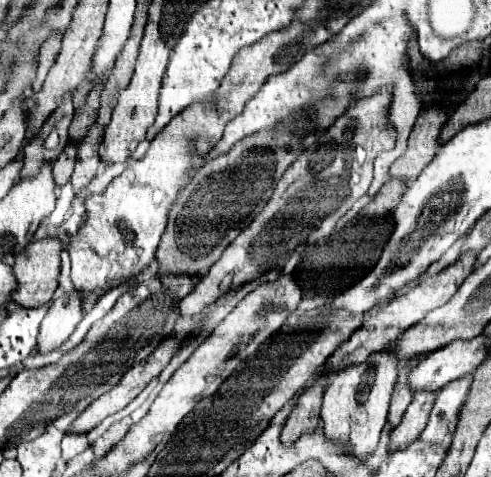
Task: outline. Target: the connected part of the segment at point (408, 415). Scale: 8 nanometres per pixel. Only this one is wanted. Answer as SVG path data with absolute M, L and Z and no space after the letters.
M420 390L420 392L414 394L410 406L406 408L406 412L404 412L404 416L402 416L402 422L390 432L390 444L388 444L388 450L390 450L390 446L394 446L394 450L398 450L398 446L406 446L406 444L414 442L414 440L420 436L420 432L424 430L424 426L426 426L426 422L428 422L428 414L430 414L430 410L432 410L434 400L436 400L436 392Z

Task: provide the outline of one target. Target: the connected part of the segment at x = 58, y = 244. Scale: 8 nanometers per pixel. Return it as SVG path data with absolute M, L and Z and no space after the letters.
M44 238L30 242L18 256L14 264L14 274L18 280L18 288L14 292L14 302L24 308L38 308L48 304L54 290L58 288L58 274L60 274L60 254L66 250L66 242L62 238Z

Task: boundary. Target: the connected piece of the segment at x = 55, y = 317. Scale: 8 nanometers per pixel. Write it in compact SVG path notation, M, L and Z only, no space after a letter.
M74 292L54 300L48 308L46 318L40 324L36 352L48 354L64 344L64 340L74 332L76 324L82 320L84 300Z

